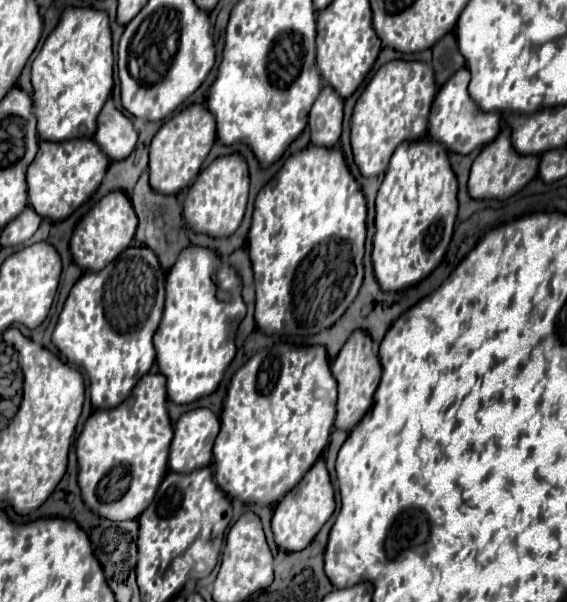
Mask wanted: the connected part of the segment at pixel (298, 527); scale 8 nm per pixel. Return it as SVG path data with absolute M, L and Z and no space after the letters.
M320 458L308 470L304 480L300 480L300 484L296 488L292 488L292 492L288 492L276 504L274 516L272 516L274 542L284 552L300 552L300 550L304 550L314 540L314 536L320 532L320 528L328 522L328 518L334 514L334 508L336 508L334 488L330 484L330 476L328 476L328 470L324 466L324 460Z

